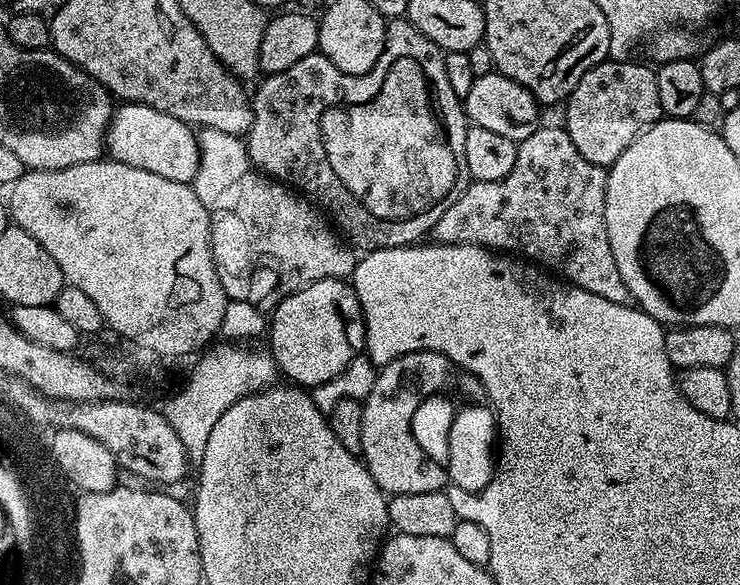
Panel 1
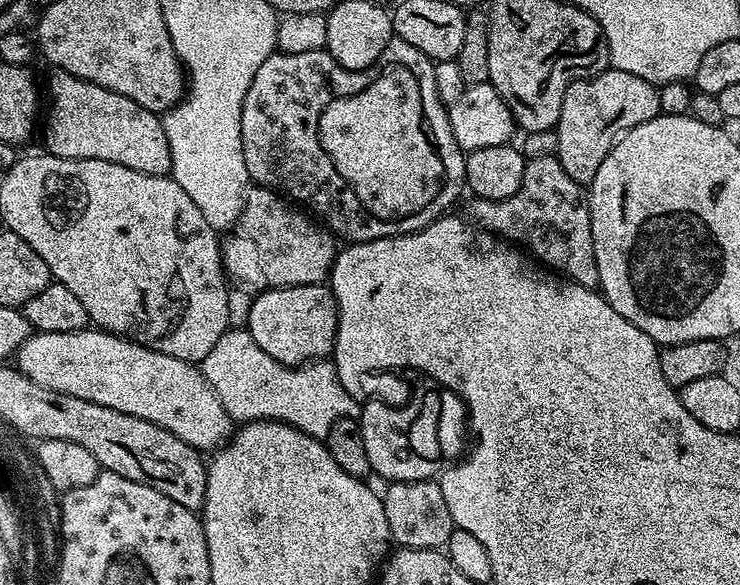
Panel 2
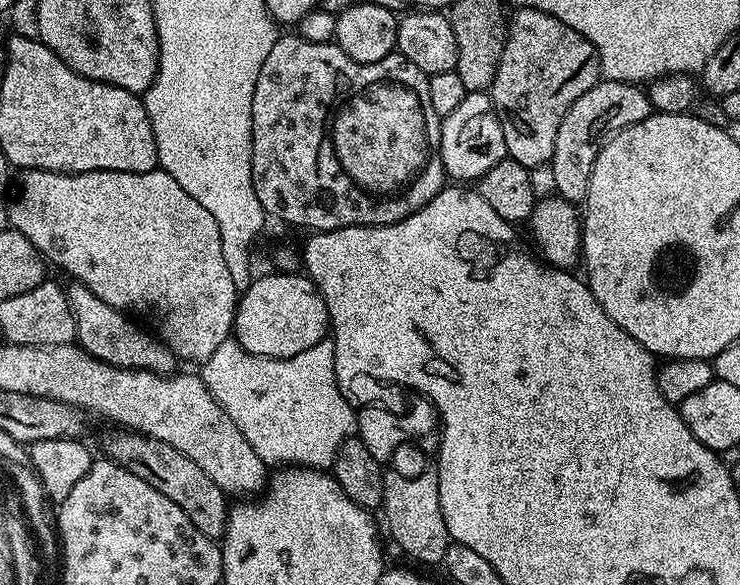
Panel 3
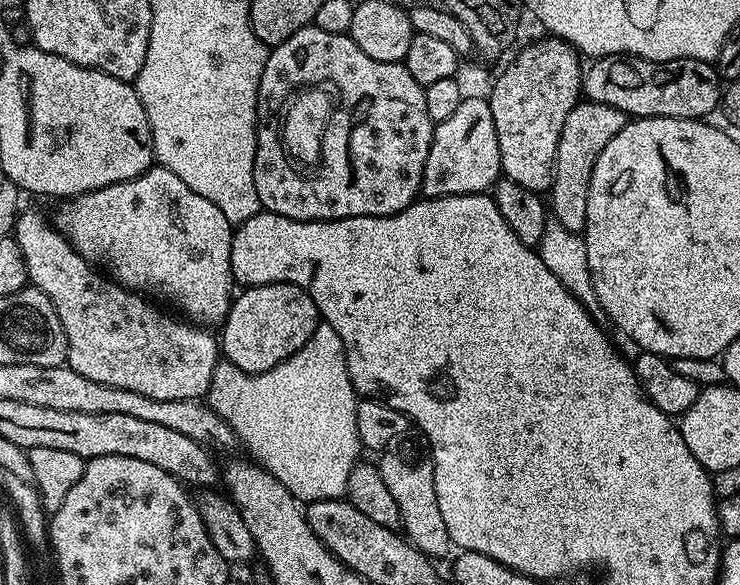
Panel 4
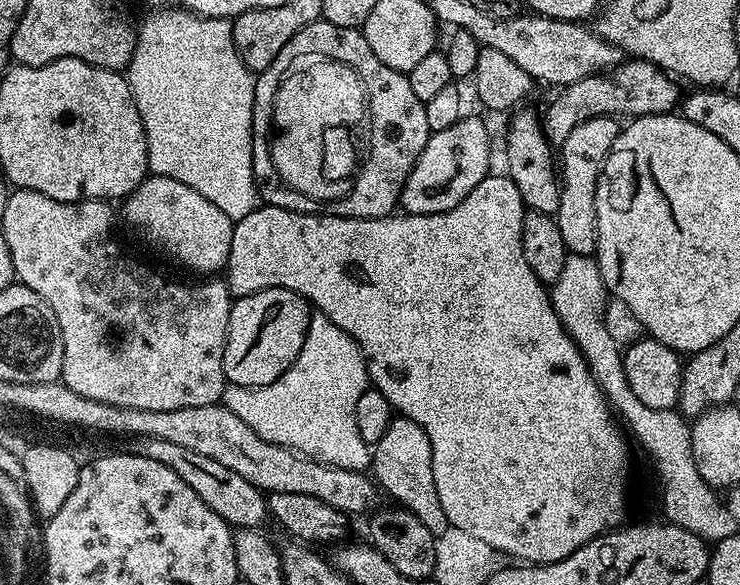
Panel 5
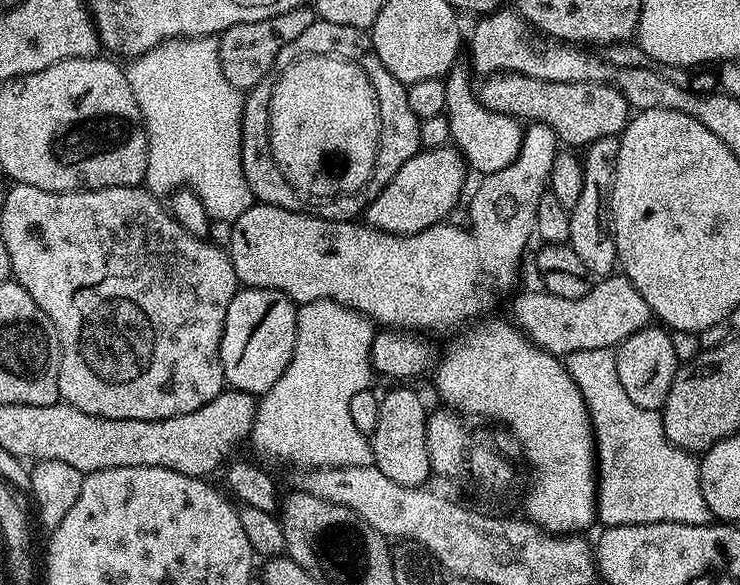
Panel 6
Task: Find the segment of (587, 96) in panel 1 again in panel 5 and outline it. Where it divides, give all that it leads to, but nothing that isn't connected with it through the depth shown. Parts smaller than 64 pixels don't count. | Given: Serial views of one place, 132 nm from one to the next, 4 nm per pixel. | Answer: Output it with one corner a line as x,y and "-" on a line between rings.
615,115
590,117
588,121
575,125
567,135
566,142
558,147
558,172
560,177
560,201
556,211
558,230
562,233
562,242
566,242
569,253
574,256
595,256
598,242
598,210
596,209
596,191
600,175
604,172
604,163
618,138
622,124

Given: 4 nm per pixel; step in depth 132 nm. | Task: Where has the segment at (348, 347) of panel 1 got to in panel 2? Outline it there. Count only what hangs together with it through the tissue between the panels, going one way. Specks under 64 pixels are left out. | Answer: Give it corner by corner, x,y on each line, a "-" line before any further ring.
327,283
307,284
261,291
252,301
246,327
270,358
299,366
325,359
335,349
339,317
331,287

